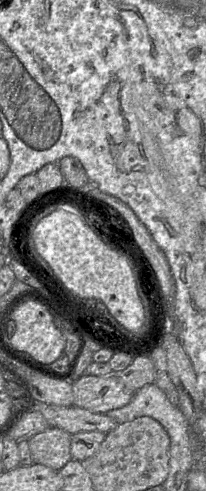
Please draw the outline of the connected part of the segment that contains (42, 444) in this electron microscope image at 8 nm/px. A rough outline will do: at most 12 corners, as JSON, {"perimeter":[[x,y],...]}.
{"perimeter":[[49,426],[28,440],[33,463],[60,470],[71,434]]}

